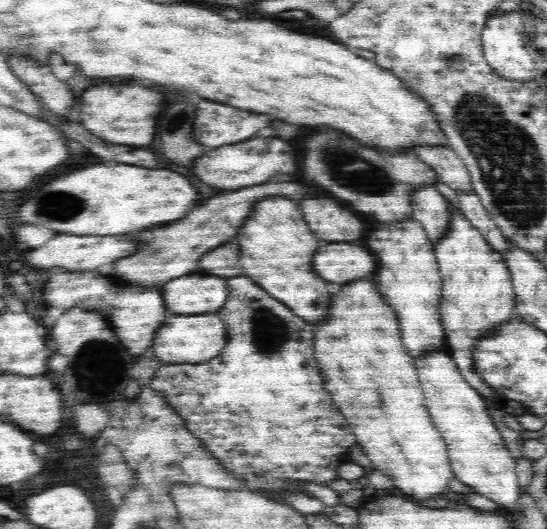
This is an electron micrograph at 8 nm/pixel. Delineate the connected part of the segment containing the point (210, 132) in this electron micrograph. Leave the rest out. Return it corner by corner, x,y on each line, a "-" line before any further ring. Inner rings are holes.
201,101
195,117
195,140
208,149
214,149
213,145
237,143
269,125
265,115
239,111
213,101

